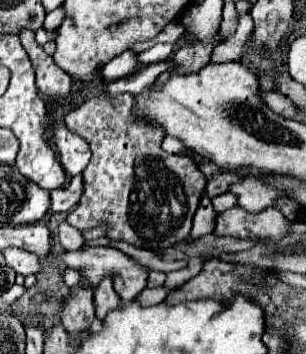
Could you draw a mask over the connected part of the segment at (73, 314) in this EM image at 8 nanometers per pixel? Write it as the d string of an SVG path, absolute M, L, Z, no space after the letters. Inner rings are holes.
M76 285L70 299L62 309L62 325L70 335L86 333L94 321L94 299L92 289L86 285Z

